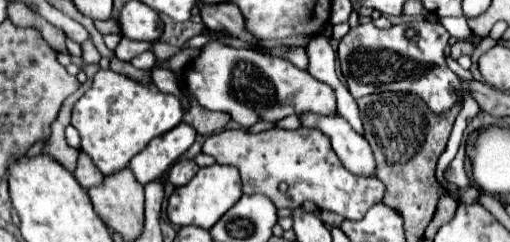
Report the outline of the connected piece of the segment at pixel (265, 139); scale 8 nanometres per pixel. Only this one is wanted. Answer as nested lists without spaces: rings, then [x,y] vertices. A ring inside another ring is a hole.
[[[224,129],[204,141],[202,153],[212,155],[216,163],[238,167],[244,193],[262,193],[270,197],[278,209],[296,209],[296,205],[302,205],[304,201],[314,201],[318,209],[328,209],[344,219],[358,221],[376,201],[382,201],[384,197],[384,183],[378,177],[352,177],[346,173],[328,137],[318,129],[270,129],[264,133]],[[280,183],[288,185],[286,193],[280,193]]]

